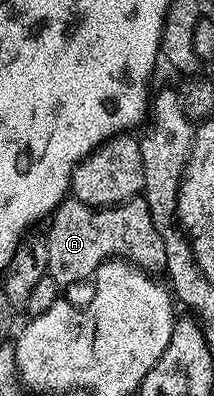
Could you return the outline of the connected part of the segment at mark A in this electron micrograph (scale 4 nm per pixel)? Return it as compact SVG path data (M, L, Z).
M66 199L53 210L48 225L49 237L45 246L49 252L49 273L61 287L77 285L88 277L90 280L98 267L114 259L128 261L130 265L138 266L150 275L160 274L167 263L167 247L163 235L157 230L149 205L143 199L124 201L122 205L113 205L109 209L93 209L76 199Z

